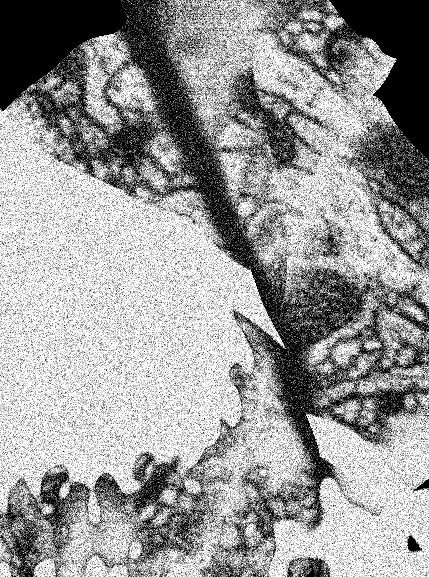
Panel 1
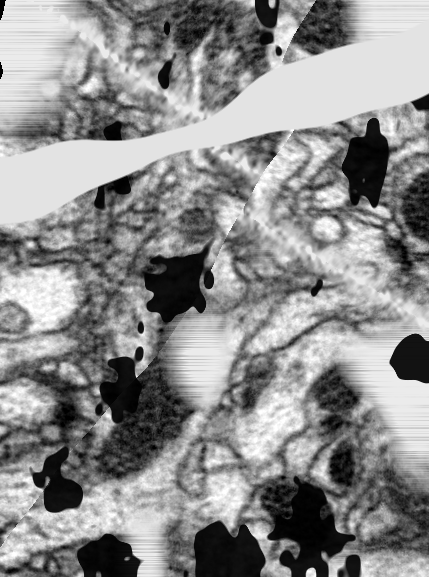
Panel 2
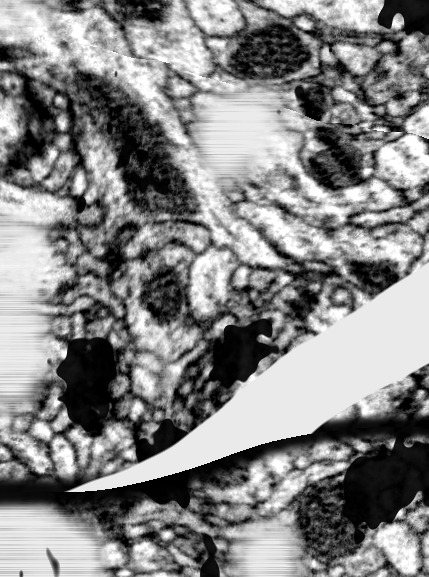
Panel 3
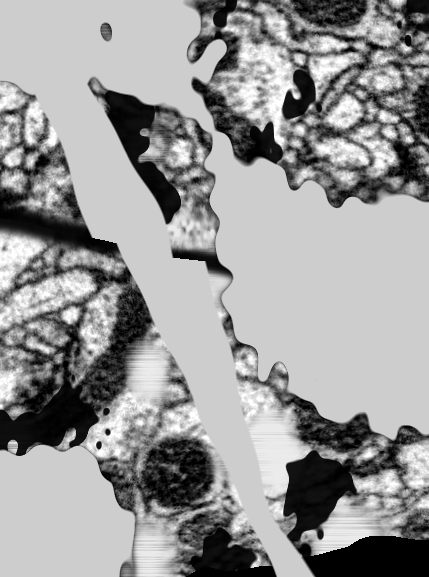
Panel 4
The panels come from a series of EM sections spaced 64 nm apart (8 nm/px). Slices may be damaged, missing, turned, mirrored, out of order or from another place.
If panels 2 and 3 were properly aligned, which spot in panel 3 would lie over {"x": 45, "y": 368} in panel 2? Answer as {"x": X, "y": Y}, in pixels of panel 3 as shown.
{"x": 19, "y": 173}

